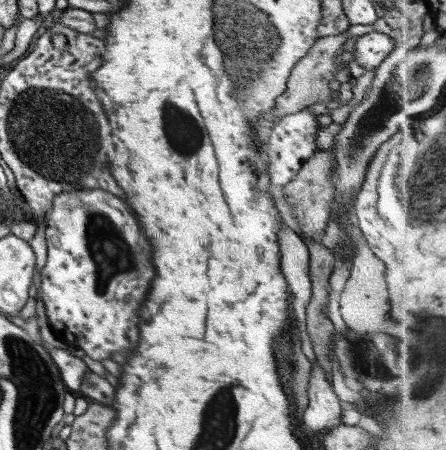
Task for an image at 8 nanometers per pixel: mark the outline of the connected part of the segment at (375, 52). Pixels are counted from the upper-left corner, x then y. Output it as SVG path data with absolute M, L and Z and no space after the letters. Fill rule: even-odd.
M371 31L357 37L352 53L356 64L366 71L376 68L394 47L395 42L387 34Z

